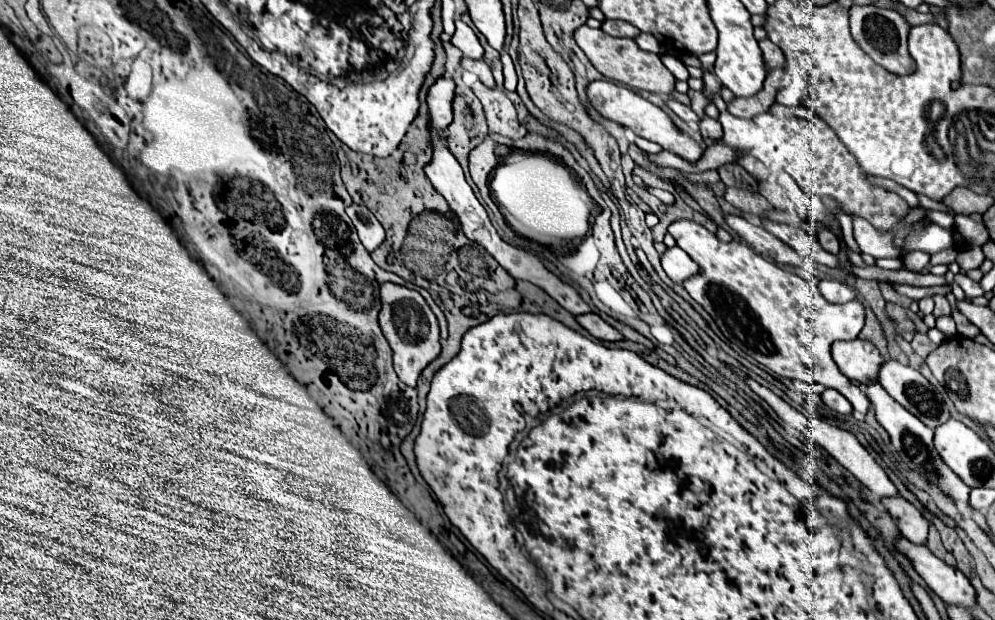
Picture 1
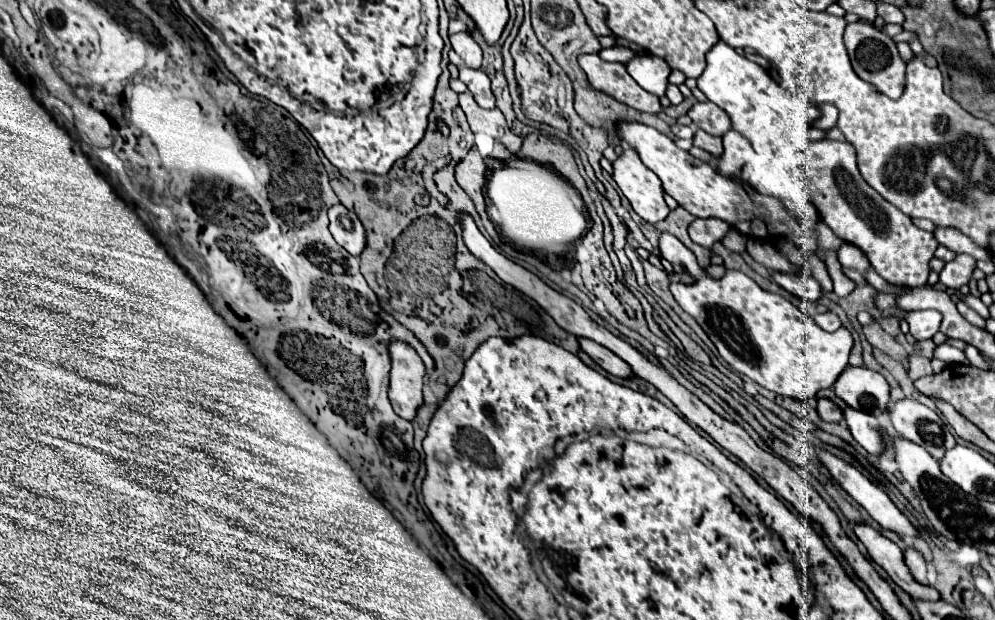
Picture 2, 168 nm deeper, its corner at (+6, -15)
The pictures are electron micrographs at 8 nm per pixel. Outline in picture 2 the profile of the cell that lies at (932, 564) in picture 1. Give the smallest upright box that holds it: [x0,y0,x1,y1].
[854,524,940,602]

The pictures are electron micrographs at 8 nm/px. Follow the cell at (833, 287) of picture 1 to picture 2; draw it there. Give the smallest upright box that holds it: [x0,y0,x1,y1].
[814,312,842,332]

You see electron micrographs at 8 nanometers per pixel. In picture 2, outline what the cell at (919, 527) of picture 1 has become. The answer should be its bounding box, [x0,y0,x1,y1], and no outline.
[904,546,928,584]

